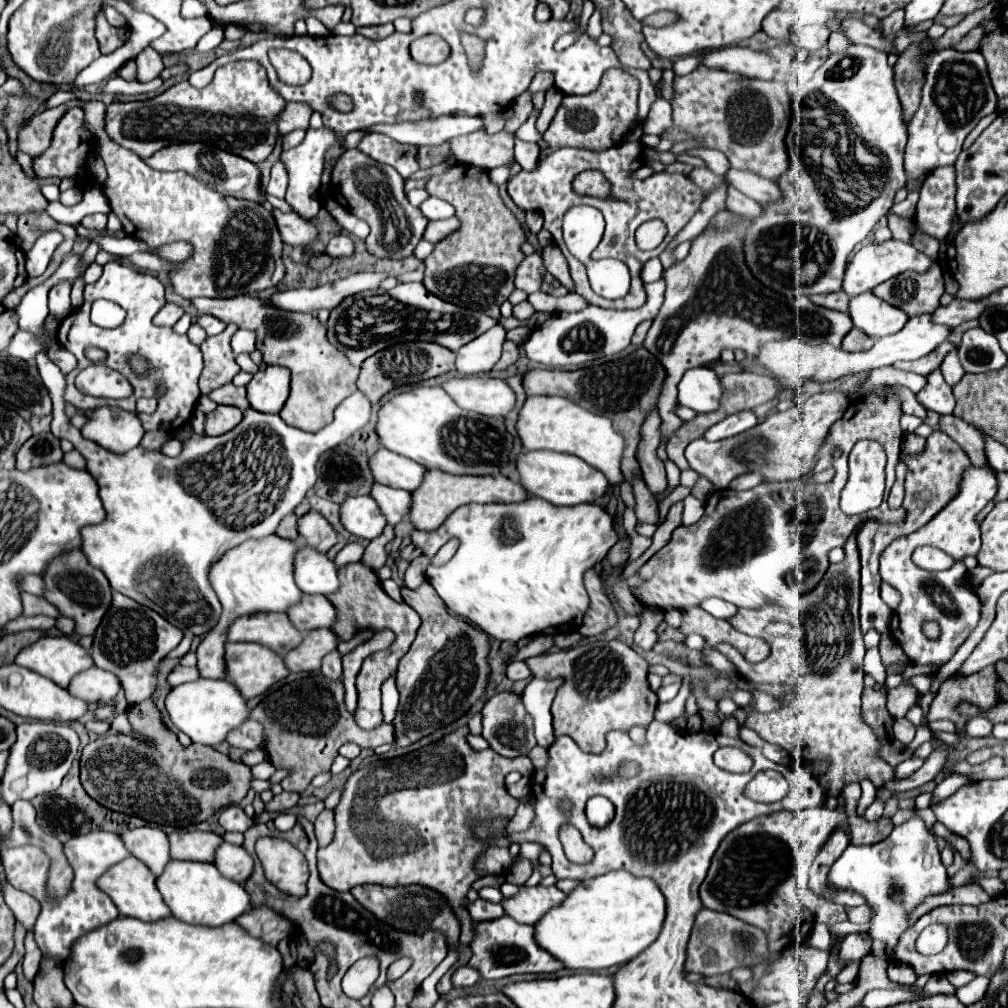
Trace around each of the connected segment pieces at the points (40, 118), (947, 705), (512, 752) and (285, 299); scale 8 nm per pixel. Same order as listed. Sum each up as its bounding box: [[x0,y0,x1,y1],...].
[[18,100,84,158],[928,666,998,730],[482,692,536,758],[266,272,384,314]]

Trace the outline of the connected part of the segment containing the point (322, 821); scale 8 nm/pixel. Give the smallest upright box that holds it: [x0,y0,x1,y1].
[314,810,334,848]

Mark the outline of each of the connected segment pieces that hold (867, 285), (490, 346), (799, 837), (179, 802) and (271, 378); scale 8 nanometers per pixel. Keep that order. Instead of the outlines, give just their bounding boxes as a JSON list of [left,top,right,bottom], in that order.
[[842,240,936,296],[456,324,506,376],[700,808,848,946],[80,700,254,828],[248,366,290,414]]

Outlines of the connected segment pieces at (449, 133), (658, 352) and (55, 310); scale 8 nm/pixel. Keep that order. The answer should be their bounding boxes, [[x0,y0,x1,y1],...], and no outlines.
[[360,116,484,146],[644,216,852,462],[48,280,72,320]]

